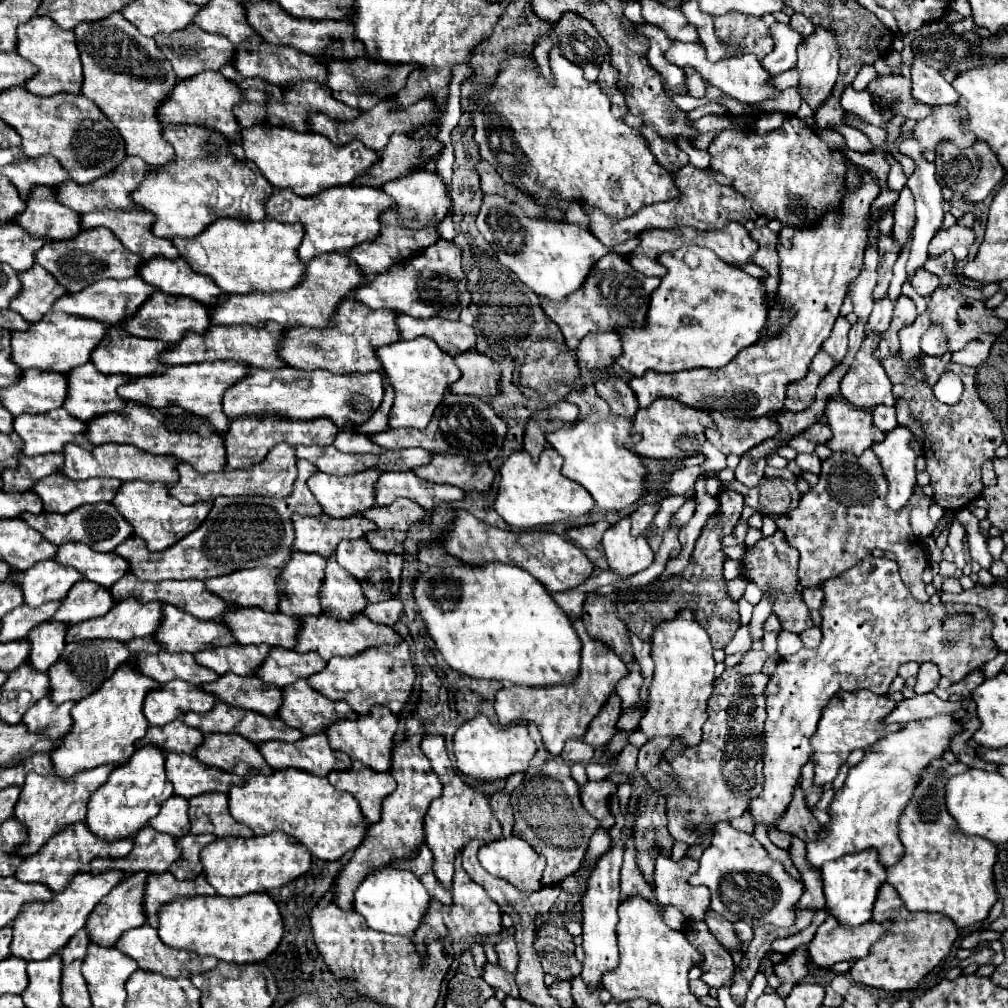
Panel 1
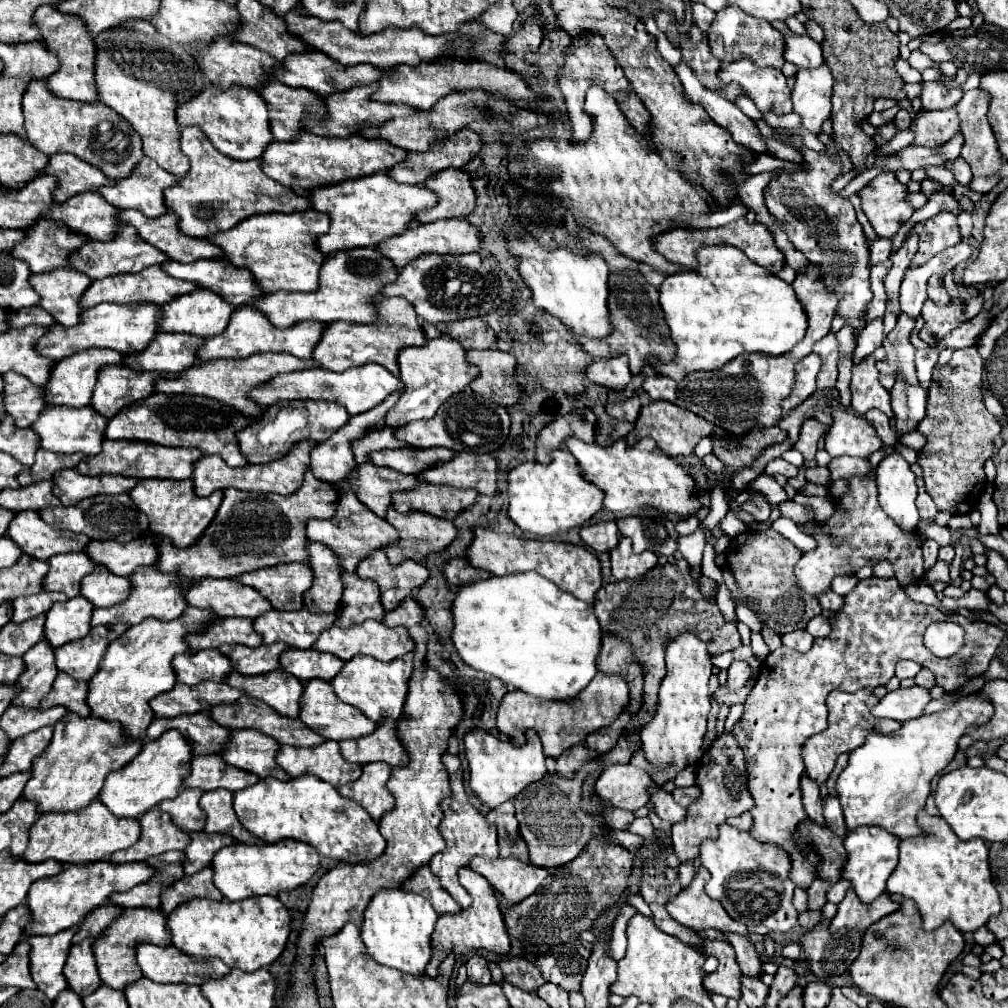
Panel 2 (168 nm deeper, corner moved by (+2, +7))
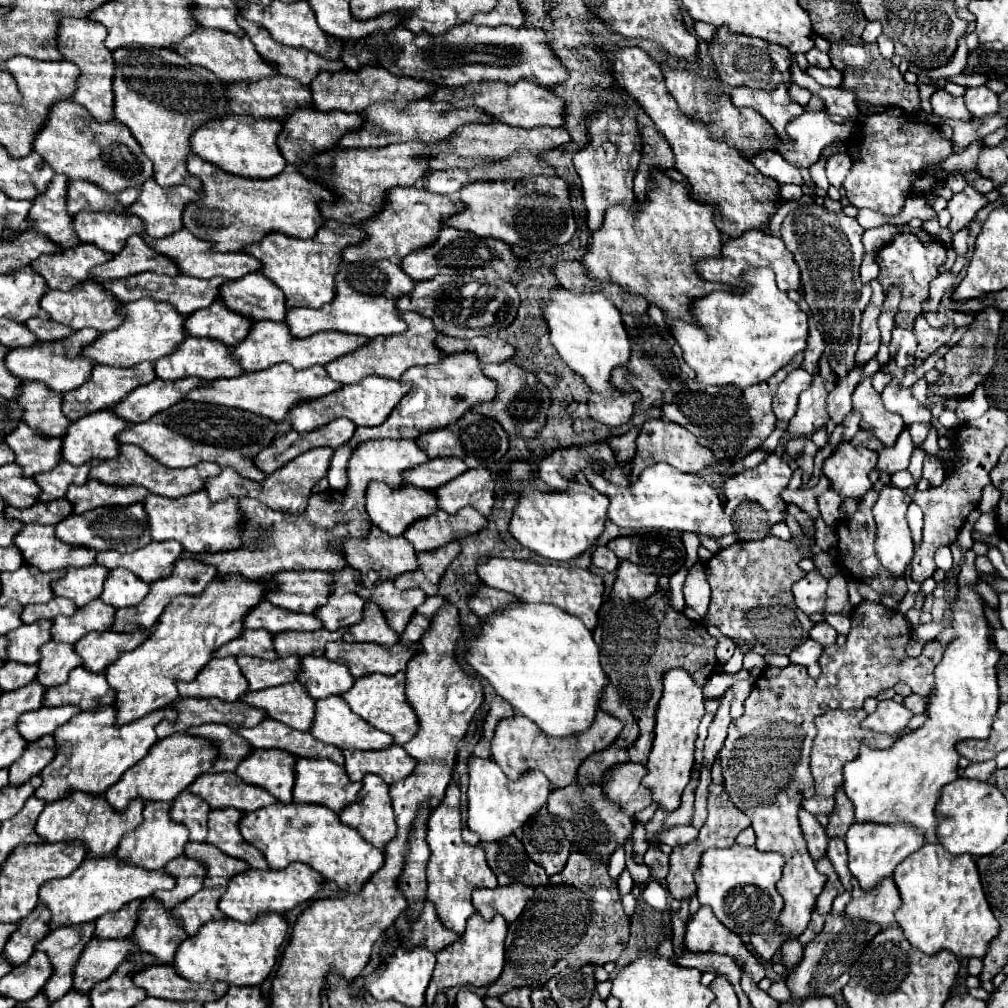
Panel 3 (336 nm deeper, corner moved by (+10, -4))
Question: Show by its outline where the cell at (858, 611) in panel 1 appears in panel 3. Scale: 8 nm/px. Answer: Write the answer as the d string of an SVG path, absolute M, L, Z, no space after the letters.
M862 602L852 610L852 630L848 634L846 644L828 646L824 650L822 660L818 662L822 668L822 674L818 678L812 678L806 666L800 666L800 664L790 664L786 668L768 666L764 674L756 680L752 694L748 696L744 704L746 706L744 716L736 720L734 726L730 726L728 730L728 738L724 742L724 748L720 750L724 788L732 804L752 820L752 828L756 832L756 848L764 852L778 852L786 858L784 874L776 886L780 896L784 898L784 908L778 916L776 934L798 938L806 930L810 922L810 914L816 908L816 898L826 884L826 876L816 870L806 850L806 840L798 822L798 810L802 806L802 800L808 796L814 796L814 780L810 774L810 748L816 736L814 718L826 714L828 710L860 710L866 698L878 696L882 690L892 688L898 682L908 684L912 692L918 696L924 696L924 698L930 696L930 692L934 690L934 668L942 660L946 646L932 640L924 646L924 654L920 654L918 658L908 658L904 652L908 640L910 640L910 634L908 634L906 624L904 624L904 632L900 634L900 630L892 626L890 612L882 604Z

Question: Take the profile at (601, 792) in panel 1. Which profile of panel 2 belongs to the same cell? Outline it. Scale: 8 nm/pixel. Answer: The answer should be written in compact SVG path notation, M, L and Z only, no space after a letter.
M608 763L600 773L594 789L602 801L608 801L612 807L636 811L648 805L646 787L652 783L646 771L636 769L634 765Z

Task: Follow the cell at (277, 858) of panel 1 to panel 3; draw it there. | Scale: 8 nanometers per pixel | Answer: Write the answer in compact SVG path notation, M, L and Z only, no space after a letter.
M294 862L286 870L250 868L238 876L234 876L228 882L226 892L220 898L220 910L224 914L228 914L228 918L240 920L240 922L254 922L258 918L258 914L264 914L264 912L286 914L288 910L296 908L298 904L312 900L316 896L316 892L320 890L322 882L324 882L324 876L302 862Z

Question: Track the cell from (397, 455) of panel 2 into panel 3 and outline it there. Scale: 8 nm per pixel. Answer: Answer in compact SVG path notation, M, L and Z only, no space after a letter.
M434 458L422 466L416 466L416 470L410 470L410 474L406 474L406 480L412 482L412 486L436 490L438 486L444 486L466 470L468 466L462 458Z

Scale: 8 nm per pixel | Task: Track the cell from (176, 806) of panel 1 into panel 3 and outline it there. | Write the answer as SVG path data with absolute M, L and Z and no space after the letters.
M184 790L172 802L172 818L182 822L190 830L190 842L204 842L206 840L206 818L210 814L210 806L196 794Z

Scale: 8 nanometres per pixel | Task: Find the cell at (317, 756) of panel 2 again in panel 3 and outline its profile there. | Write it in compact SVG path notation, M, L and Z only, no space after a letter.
M300 758L296 762L296 784L294 784L294 802L296 804L320 804L320 806L326 806L332 812L340 814L346 806L350 806L358 800L360 788L362 788L362 782L352 782L348 778L344 766L338 766L338 764L326 762L326 760L306 760L306 758Z

